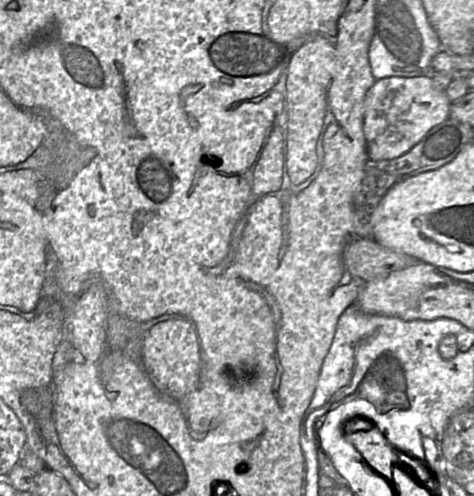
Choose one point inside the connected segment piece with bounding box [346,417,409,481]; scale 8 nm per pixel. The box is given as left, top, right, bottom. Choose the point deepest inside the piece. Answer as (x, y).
(373, 446)

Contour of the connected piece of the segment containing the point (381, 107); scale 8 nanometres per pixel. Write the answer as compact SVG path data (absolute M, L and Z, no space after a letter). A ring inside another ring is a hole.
M386 77L376 80L364 102L363 132L369 160L391 160L407 153L433 127L450 117L451 104L445 91L434 88L430 77Z

